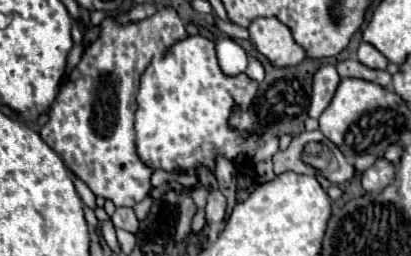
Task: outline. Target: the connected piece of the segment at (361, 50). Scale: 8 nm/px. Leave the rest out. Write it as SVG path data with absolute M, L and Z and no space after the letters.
M362 43L358 47L358 61L370 69L386 69L386 65L388 65L388 59L376 47L372 47L368 43Z

